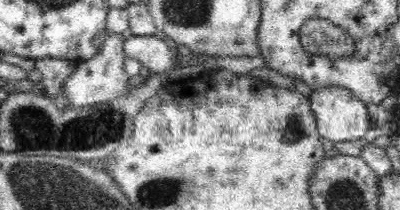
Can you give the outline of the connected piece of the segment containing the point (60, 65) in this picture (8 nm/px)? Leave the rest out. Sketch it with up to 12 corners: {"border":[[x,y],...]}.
{"border":[[41,58],[35,68],[42,73],[46,96],[65,100],[62,85],[76,63]]}

